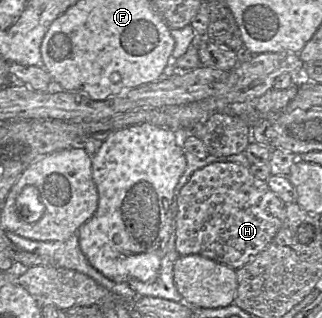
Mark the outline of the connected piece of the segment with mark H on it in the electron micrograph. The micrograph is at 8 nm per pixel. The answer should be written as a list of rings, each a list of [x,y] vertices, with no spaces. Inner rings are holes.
[[[213,162],[193,172],[177,195],[175,248],[180,256],[198,254],[223,263],[235,270],[263,251],[284,221],[282,200],[272,192],[267,181],[254,177],[248,168],[233,162]]]

